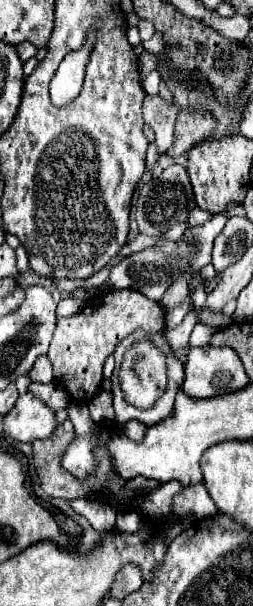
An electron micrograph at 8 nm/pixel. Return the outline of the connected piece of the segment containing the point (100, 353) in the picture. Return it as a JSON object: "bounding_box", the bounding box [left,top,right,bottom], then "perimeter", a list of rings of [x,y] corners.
{"bounding_box":[49,290,165,400],"perimeter":[[[113,290],[97,294],[89,300],[79,314],[71,318],[59,318],[53,340],[49,344],[49,360],[53,364],[55,380],[63,384],[69,396],[77,400],[91,400],[103,382],[103,364],[111,356],[115,344],[135,330],[161,332],[165,328],[165,310],[155,302],[147,300],[141,292],[135,290]]]}

